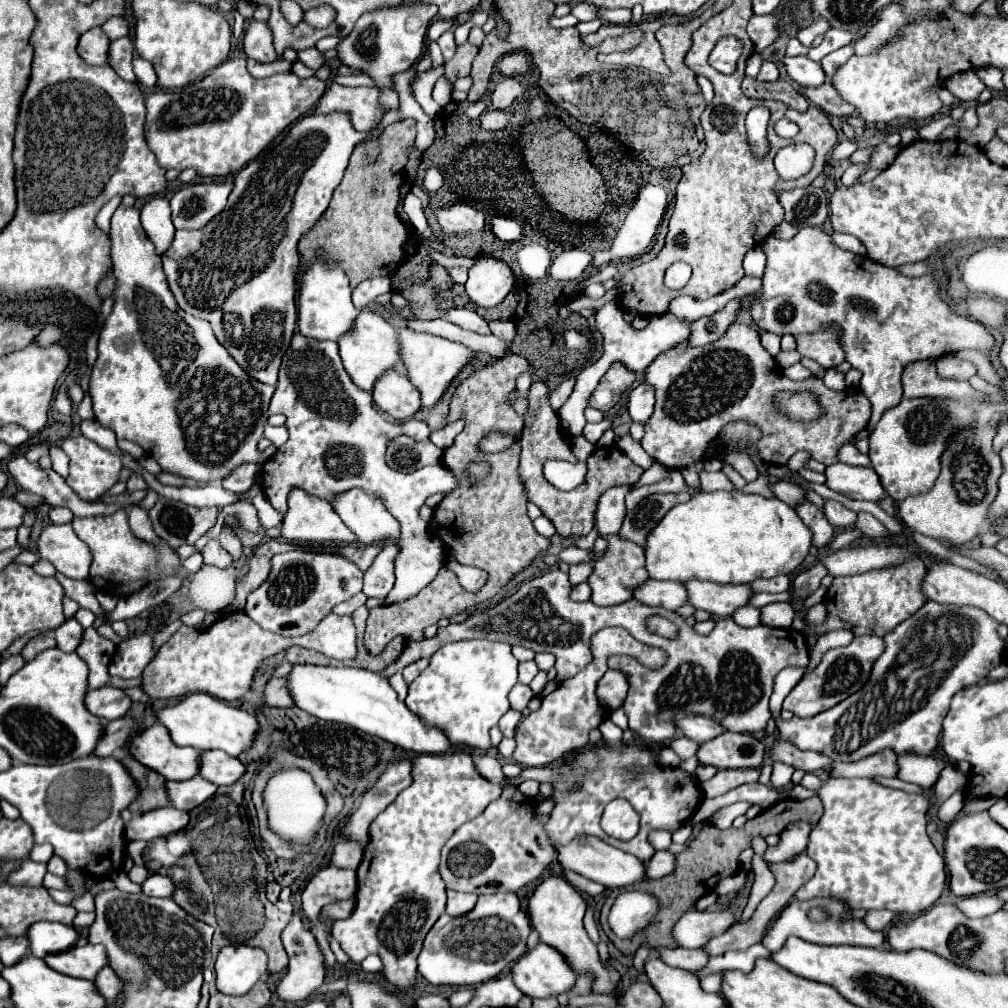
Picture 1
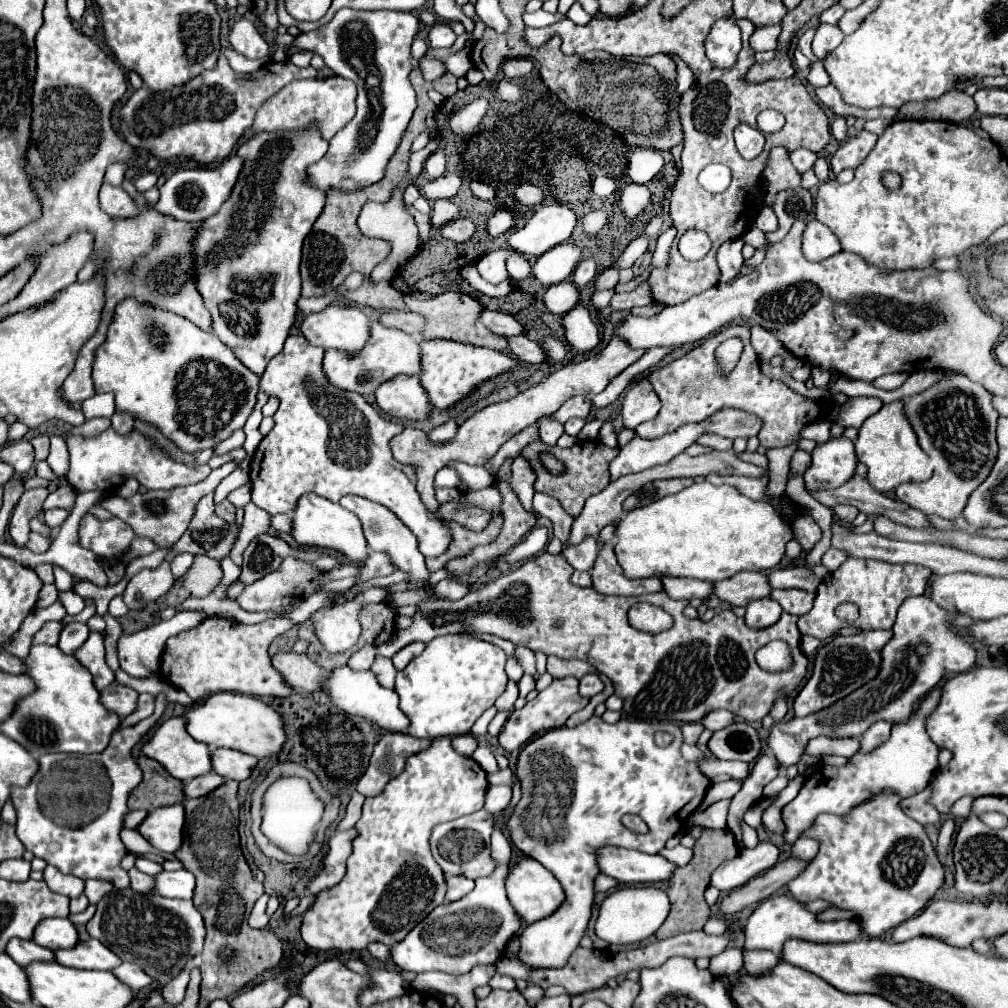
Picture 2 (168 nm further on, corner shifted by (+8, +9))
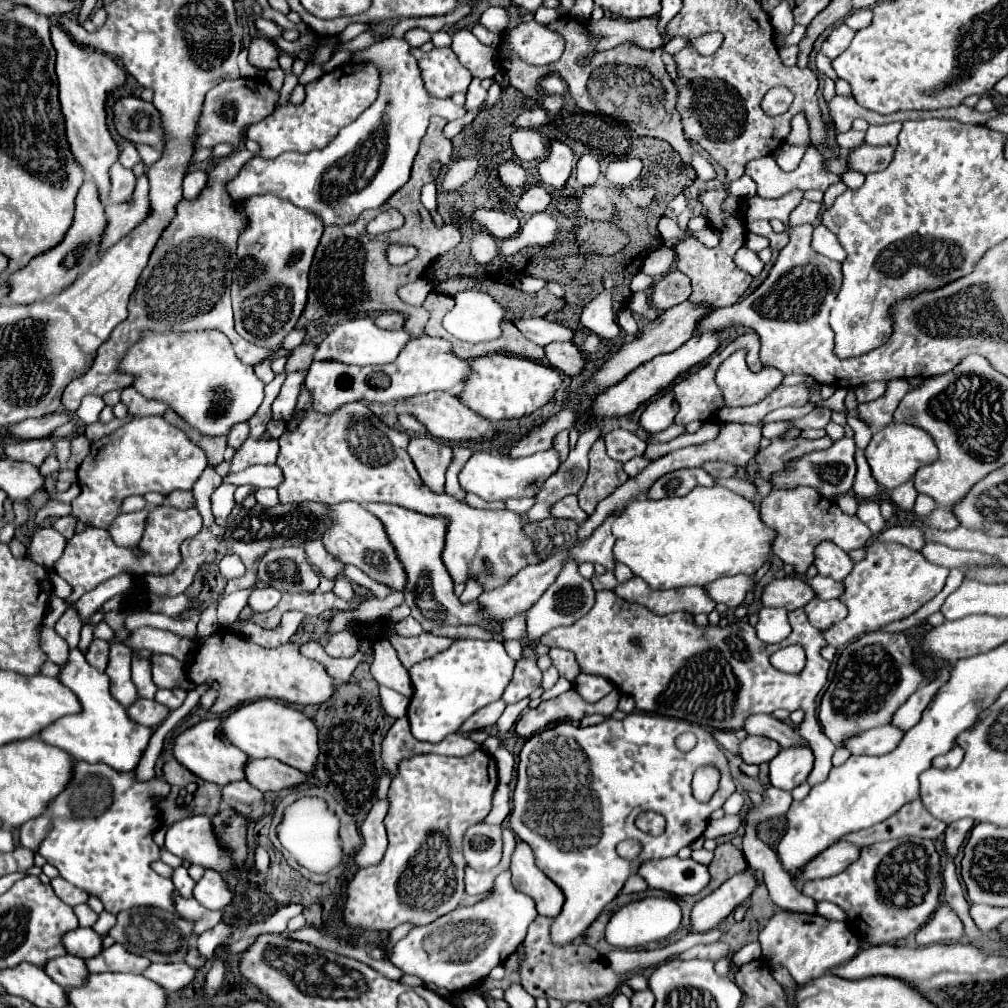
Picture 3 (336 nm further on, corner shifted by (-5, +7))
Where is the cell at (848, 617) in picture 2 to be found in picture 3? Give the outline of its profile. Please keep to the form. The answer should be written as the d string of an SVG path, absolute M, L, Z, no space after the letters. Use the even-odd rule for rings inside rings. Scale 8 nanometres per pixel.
M814 598L806 604L804 608L808 620L812 626L816 626L818 630L824 630L828 626L832 626L834 622L846 618L848 610L846 606L842 606L842 602L838 600L822 600L822 598Z

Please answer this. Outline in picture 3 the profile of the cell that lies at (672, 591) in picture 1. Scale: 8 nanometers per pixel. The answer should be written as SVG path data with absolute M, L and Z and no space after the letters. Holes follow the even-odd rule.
M728 576L710 582L708 586L704 586L704 590L714 602L722 602L728 608L736 608L738 604L742 604L746 592L752 586L754 586L752 576Z

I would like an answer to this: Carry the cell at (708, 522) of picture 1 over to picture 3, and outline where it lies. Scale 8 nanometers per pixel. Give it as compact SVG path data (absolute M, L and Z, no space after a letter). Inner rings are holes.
M700 486L682 498L634 500L612 524L612 534L616 536L614 544L616 560L624 562L632 570L632 574L640 576L654 590L678 586L704 586L722 576L736 576L736 574L750 576L772 560L772 542L776 540L776 530L762 522L758 508L750 500L720 486L712 488Z

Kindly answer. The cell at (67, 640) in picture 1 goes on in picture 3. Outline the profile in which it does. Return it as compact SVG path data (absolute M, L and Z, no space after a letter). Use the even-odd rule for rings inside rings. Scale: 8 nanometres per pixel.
M94 638L92 644L88 646L86 662L92 664L94 668L98 668L98 670L104 670L106 662L108 662L108 642L104 642L100 638Z

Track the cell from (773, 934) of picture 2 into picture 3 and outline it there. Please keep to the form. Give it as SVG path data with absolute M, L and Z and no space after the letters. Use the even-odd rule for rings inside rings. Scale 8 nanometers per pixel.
M778 910L760 932L762 960L788 968L790 976L802 986L812 978L822 976L832 966L850 960L860 950L860 938L846 922L834 922L820 914L802 914L790 910Z

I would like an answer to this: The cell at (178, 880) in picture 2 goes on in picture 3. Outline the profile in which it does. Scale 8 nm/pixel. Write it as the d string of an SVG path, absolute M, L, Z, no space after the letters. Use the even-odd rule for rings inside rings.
M204 868L204 876L196 882L192 896L208 910L224 910L234 900L234 890L222 882L216 870Z

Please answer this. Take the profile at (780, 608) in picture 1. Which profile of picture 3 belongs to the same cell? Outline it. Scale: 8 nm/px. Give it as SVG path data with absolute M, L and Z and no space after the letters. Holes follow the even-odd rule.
M762 608L756 624L758 638L766 644L778 644L790 634L788 610L786 608Z

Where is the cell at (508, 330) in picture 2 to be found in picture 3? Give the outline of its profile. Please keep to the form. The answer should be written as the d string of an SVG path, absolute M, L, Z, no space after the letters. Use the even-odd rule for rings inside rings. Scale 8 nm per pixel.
M522 318L516 320L514 326L534 344L546 346L550 342L566 342L572 340L572 330L564 328L556 322L548 322L544 318Z

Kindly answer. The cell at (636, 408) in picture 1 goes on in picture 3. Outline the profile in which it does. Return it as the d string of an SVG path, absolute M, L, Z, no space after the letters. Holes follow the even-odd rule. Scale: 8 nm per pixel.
M666 392L654 398L652 402L648 402L644 412L640 414L640 426L650 434L662 432L674 422L676 412L678 412L678 402L670 392Z

